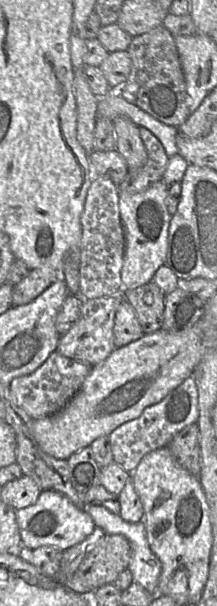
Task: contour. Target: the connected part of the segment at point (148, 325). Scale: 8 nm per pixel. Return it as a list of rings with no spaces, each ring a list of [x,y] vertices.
[[[152,281],[129,290],[123,290],[124,298],[134,308],[144,334],[152,334],[162,328],[165,293]]]

